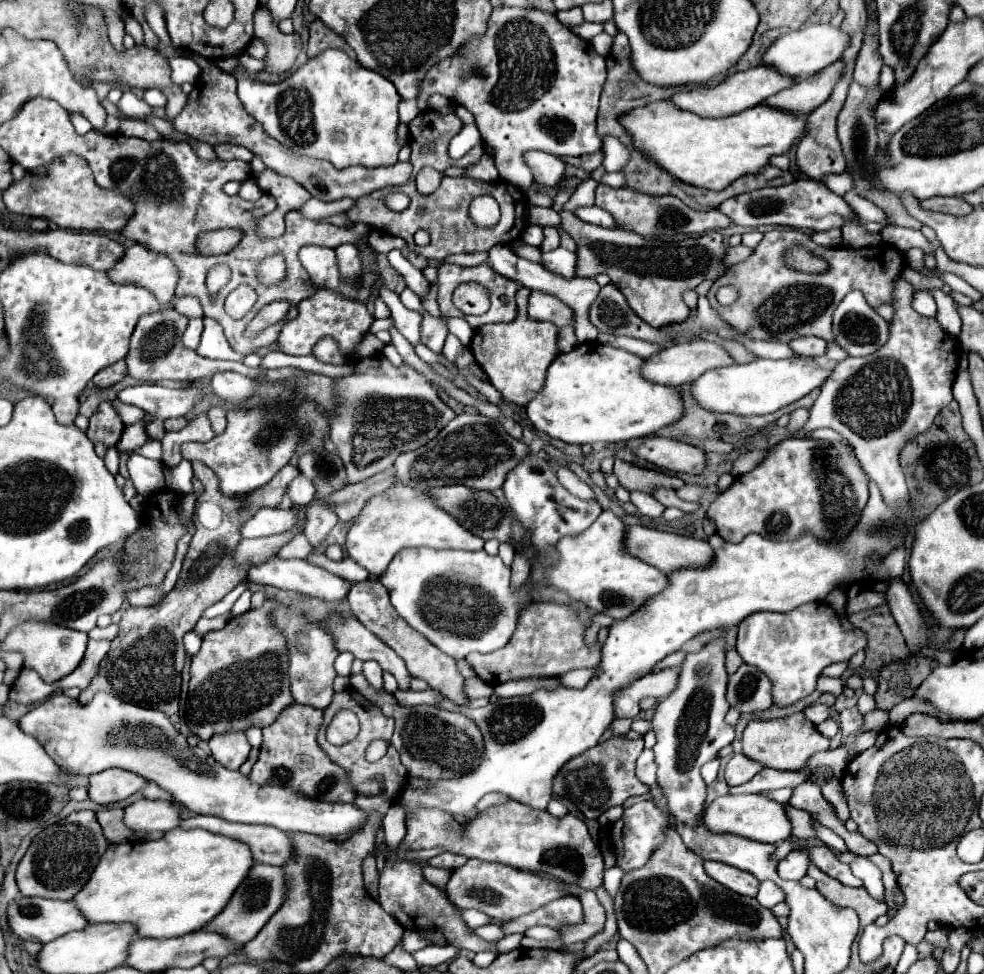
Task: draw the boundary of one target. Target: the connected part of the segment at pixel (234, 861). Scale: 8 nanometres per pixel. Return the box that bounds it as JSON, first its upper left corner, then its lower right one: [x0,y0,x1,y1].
[74,828,256,938]

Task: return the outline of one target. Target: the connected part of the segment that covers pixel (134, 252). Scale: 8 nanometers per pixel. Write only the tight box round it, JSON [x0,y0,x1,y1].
[108,242,180,304]

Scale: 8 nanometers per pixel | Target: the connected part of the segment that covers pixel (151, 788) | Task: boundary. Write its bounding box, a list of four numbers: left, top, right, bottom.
[144,784,172,800]

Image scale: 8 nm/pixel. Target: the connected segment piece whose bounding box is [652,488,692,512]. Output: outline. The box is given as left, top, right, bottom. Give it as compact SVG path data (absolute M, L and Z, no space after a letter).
M656 488L656 490L652 492L652 496L654 496L660 504L664 504L664 506L676 506L676 508L680 508L682 512L692 512L692 508L688 508L690 504L688 504L688 502L684 502L684 500L680 500L680 498L676 496L676 492L674 492L674 490Z

